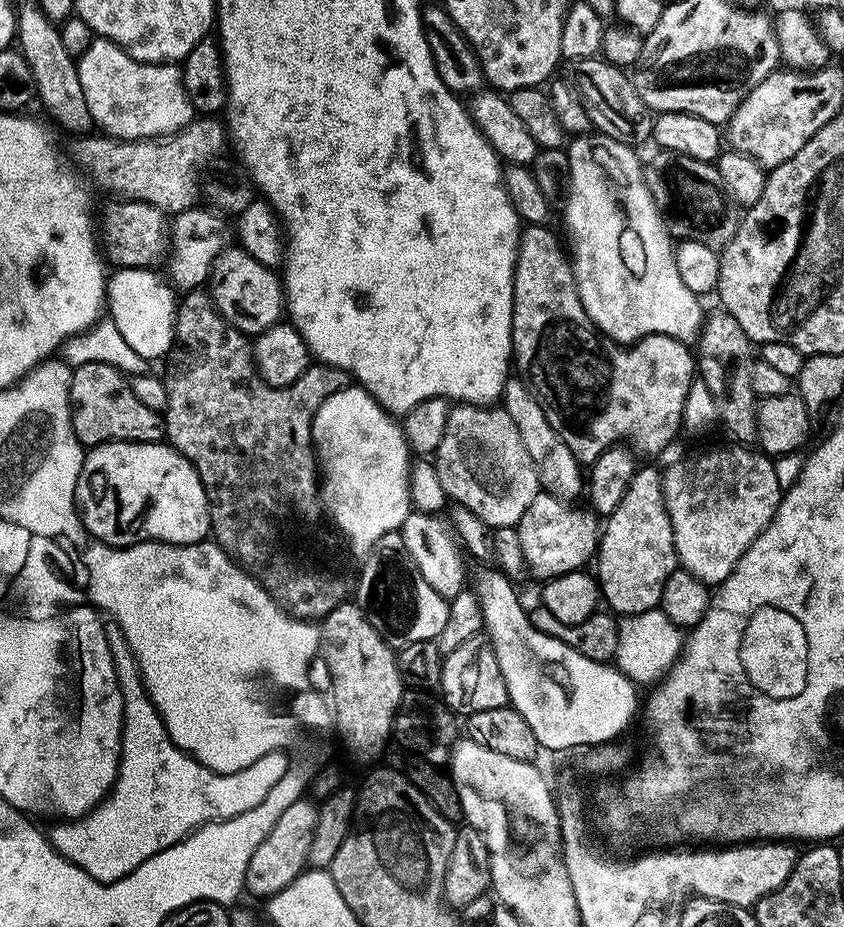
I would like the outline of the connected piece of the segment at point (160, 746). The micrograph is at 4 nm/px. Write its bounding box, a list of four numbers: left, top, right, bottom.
[74,654,289,884]

